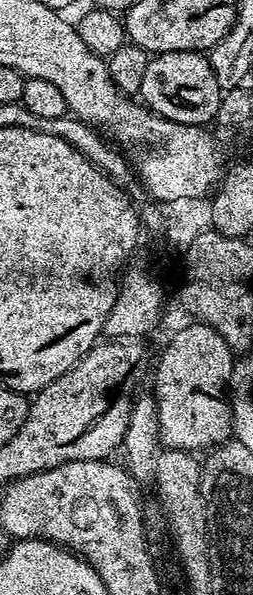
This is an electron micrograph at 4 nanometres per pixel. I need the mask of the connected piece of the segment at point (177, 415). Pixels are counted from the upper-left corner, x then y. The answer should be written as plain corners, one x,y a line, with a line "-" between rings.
198,321
188,324
168,341
155,367
153,398
159,418
159,442
173,451
206,453
232,438
232,400
227,399
227,387
229,391
237,363
221,333

